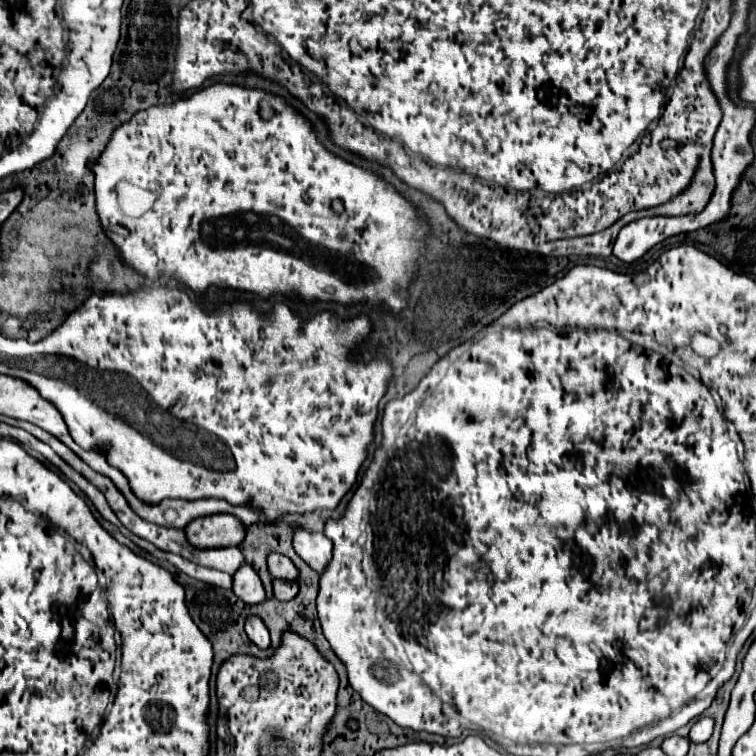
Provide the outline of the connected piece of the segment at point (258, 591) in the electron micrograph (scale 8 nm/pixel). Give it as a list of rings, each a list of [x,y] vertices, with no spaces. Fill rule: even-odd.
[[[246,562],[240,566],[240,570],[236,570],[236,576],[232,576],[232,592],[246,604],[260,604],[266,600],[258,574]]]

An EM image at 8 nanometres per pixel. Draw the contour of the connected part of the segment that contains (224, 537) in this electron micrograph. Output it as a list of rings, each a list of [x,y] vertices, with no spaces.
[[[212,514],[192,520],[186,528],[188,540],[196,548],[224,548],[238,546],[244,540],[246,526],[232,514]]]

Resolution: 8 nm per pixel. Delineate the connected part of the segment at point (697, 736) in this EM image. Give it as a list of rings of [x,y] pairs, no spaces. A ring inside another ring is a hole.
[[[698,718],[696,724],[690,728],[690,742],[706,742],[710,736],[712,736],[712,726],[714,726],[714,720],[712,718]]]

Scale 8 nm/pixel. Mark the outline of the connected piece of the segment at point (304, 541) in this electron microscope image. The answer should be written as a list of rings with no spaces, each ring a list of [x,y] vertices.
[[[294,528],[294,538],[292,546],[296,554],[316,572],[322,572],[332,558],[332,540],[328,540],[324,534],[312,534],[306,532],[304,528]]]

